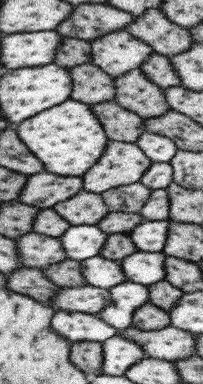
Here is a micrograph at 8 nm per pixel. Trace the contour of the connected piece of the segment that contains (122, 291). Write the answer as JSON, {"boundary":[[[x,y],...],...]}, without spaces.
{"boundary":[[[122,281],[108,289],[108,303],[96,315],[116,331],[124,330],[132,322],[134,309],[146,301],[148,301],[146,286]]]}

